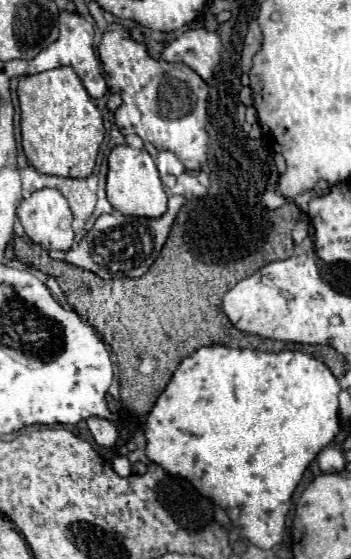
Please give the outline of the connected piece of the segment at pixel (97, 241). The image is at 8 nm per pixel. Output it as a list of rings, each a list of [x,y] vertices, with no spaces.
[[[172,195],[168,199],[168,211],[158,219],[146,219],[146,217],[130,217],[114,211],[114,215],[100,215],[94,223],[94,227],[82,237],[80,243],[76,243],[68,253],[66,261],[82,267],[86,271],[96,273],[102,279],[120,279],[120,277],[142,277],[154,259],[158,257],[168,231],[178,215],[178,209],[182,205],[182,197]]]

